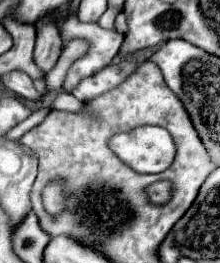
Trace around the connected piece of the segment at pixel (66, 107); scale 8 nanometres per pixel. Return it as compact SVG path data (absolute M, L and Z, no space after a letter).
M63 93L53 101L55 109L63 109L63 111L73 111L73 113L83 113L81 109L85 109L85 103L75 99L71 93Z

